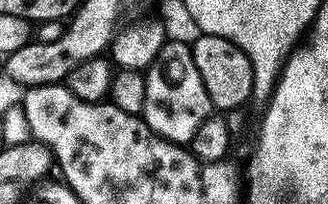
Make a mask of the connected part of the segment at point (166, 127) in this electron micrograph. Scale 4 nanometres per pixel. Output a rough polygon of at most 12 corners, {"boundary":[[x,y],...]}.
{"boundary":[[165,41],[144,82],[142,117],[191,143],[213,117],[189,43]]}

